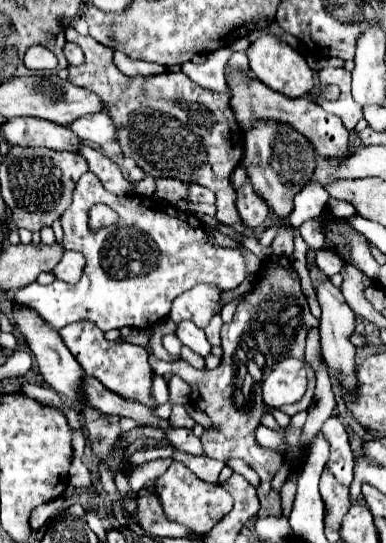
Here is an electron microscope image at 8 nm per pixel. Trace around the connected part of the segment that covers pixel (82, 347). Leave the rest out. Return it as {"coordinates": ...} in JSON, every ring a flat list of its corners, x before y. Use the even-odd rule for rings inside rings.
{"coordinates":[[77,321,77,323,65,325,65,329,61,329,59,335,87,375,99,379,105,387,113,389,115,393,121,393,123,397,139,399,139,401,145,401,145,405,155,407,149,397,153,369,147,363,149,353,145,351,145,347,133,345,127,341,107,341,101,329,97,329,97,325,93,325,91,321]]}

